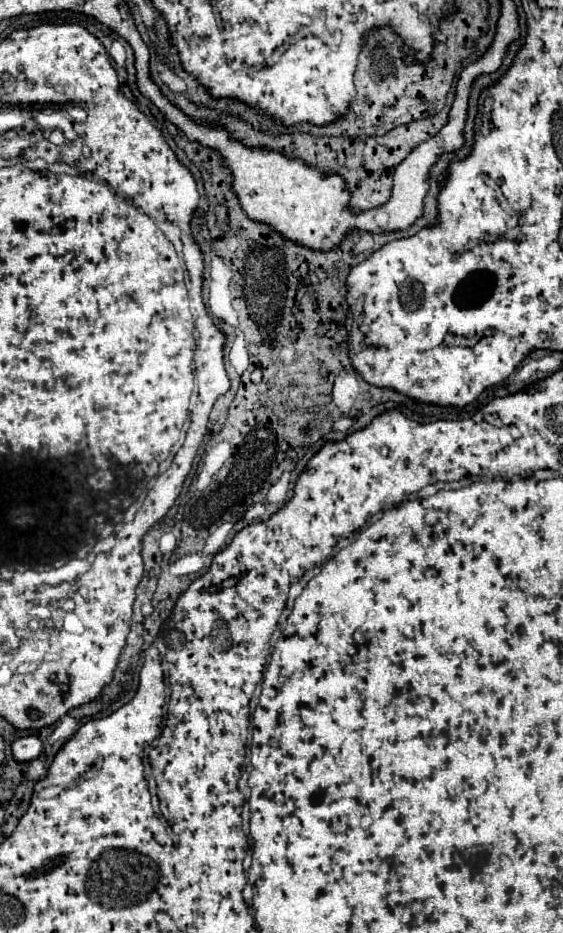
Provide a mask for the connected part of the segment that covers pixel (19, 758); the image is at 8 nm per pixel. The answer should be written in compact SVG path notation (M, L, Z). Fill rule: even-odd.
M35 735L21 737L21 739L17 739L11 745L11 753L13 753L13 759L17 763L29 763L29 761L33 761L33 759L39 757L39 753L41 753L41 741Z

